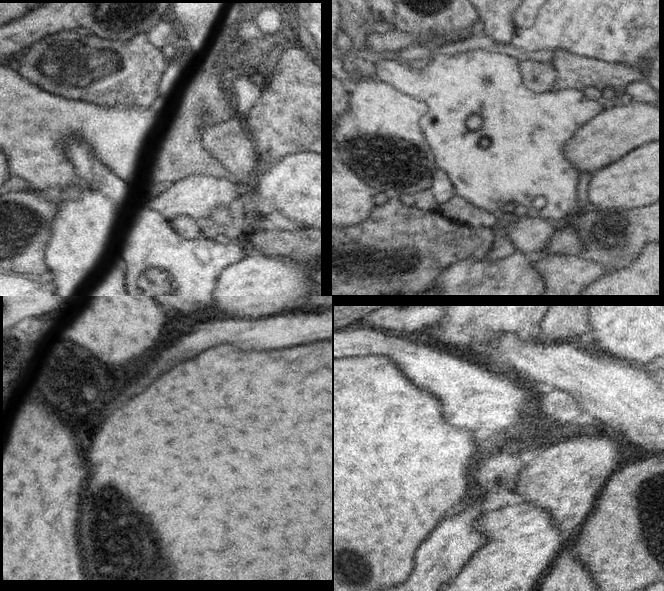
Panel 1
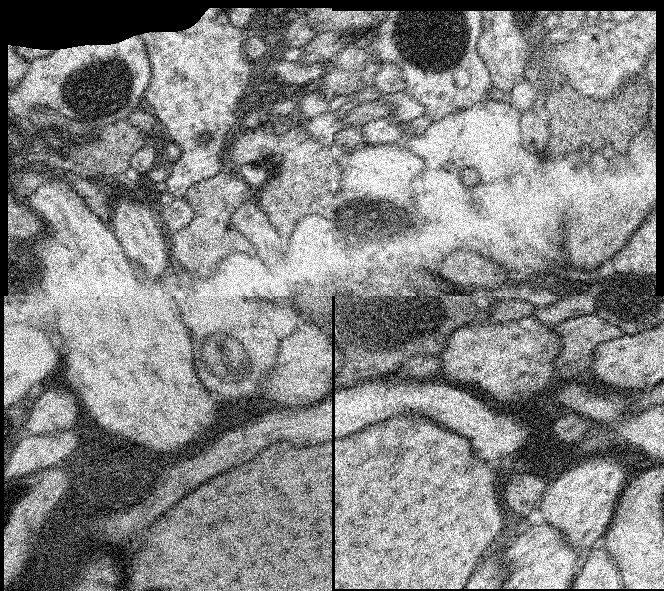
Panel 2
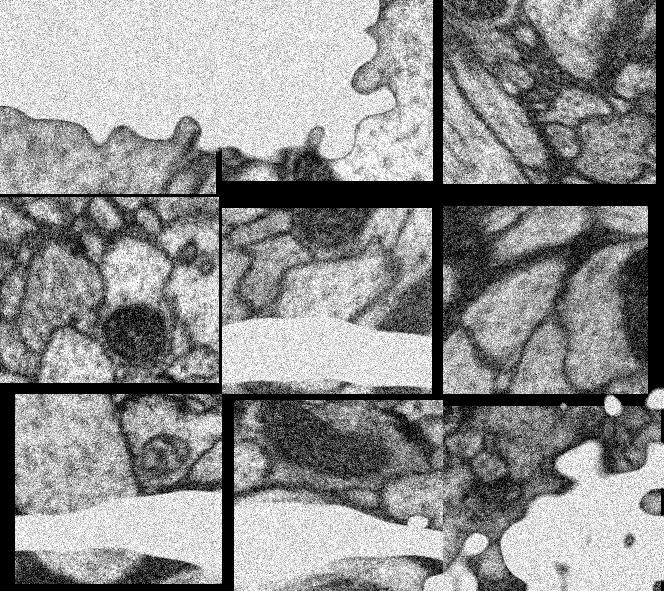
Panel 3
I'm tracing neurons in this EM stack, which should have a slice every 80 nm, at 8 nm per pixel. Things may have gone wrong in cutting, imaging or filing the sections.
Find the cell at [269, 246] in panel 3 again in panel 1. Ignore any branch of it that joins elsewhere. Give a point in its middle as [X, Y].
[563, 278]

